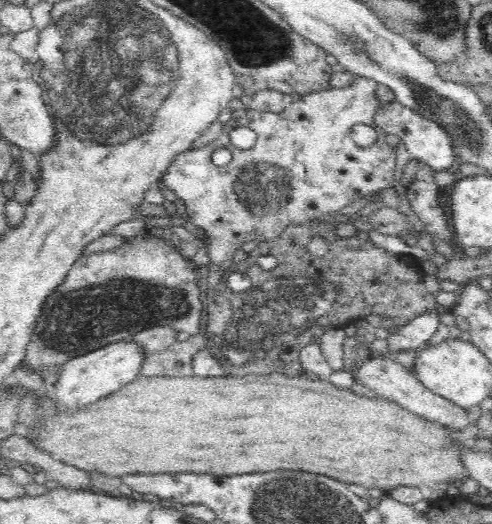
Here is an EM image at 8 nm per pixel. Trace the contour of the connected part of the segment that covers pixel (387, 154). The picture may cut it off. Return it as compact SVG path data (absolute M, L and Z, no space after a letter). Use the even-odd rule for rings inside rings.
M357 78L357 82L349 88L303 95L289 108L278 113L247 109L243 118L231 119L224 124L223 133L218 139L178 156L171 164L163 184L184 201L191 224L209 233L208 255L211 264L220 265L230 260L233 251L245 242L278 241L289 225L301 226L316 220L339 218L357 198L393 187L395 176L392 173L397 168L397 154L396 149L385 141L386 133L377 129L377 140L370 146L359 146L351 138L351 130L357 124L375 127L374 116L378 108L374 97L376 86L370 80ZM236 127L248 127L257 135L250 149L243 150L231 142L230 134ZM219 148L227 148L232 154L230 163L224 167L215 165L211 159Z

